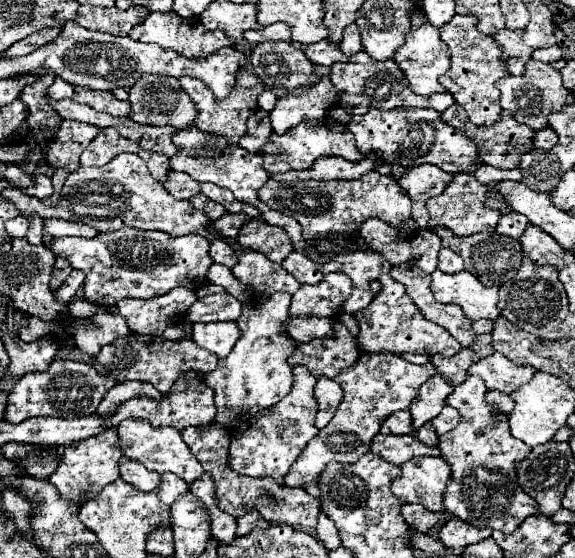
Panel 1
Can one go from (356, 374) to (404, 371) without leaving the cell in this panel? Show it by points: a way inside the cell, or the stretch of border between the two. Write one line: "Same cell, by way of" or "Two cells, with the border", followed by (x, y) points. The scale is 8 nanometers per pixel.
Same cell, by way of (380, 374)

